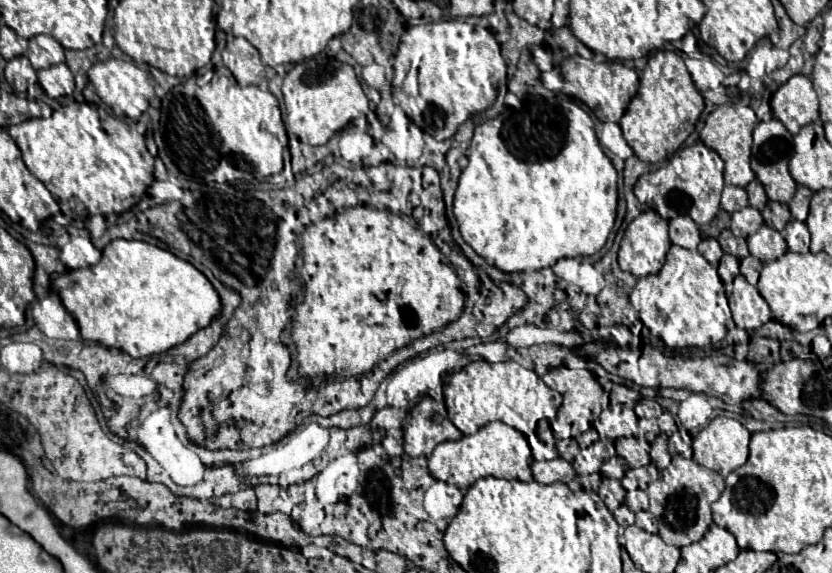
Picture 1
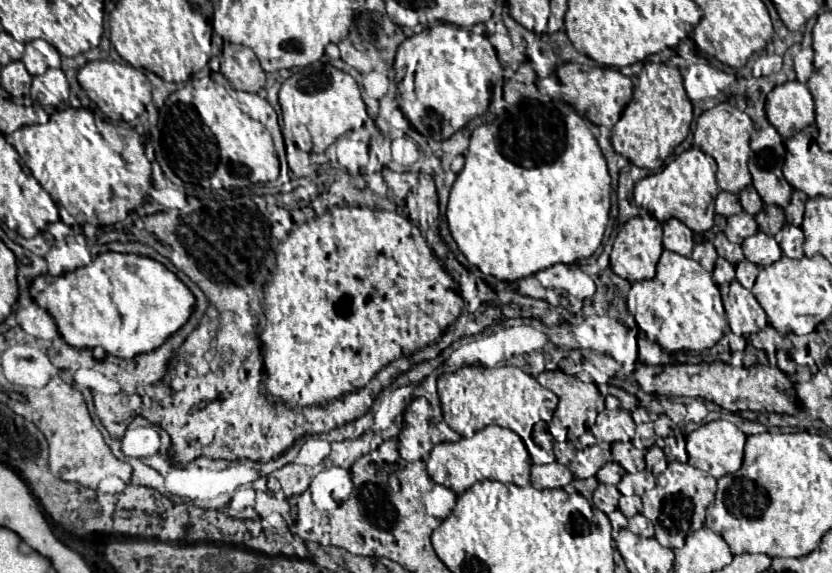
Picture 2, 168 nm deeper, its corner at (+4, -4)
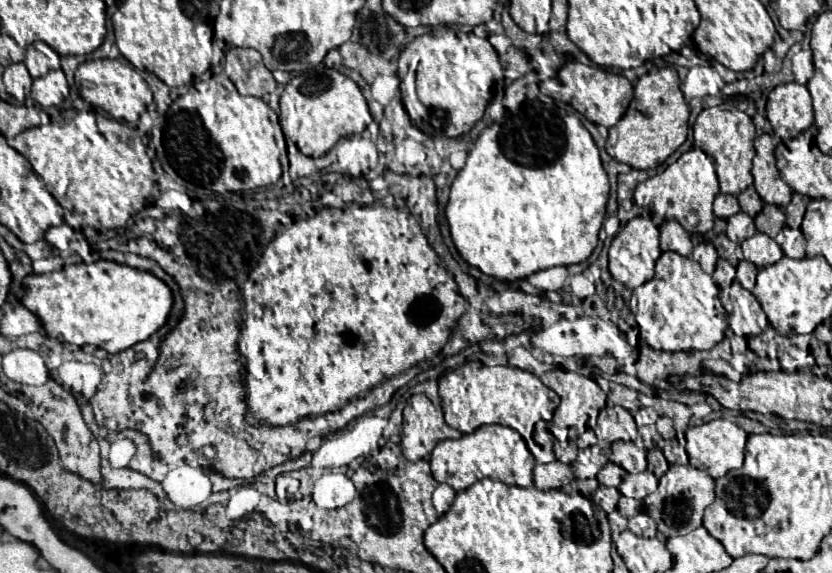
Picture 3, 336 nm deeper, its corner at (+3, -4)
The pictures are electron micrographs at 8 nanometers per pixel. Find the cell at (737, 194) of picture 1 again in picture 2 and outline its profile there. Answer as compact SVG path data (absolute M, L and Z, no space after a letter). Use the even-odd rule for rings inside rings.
M720 192L716 198L716 212L720 216L734 216L734 214L742 212L738 196L732 192Z

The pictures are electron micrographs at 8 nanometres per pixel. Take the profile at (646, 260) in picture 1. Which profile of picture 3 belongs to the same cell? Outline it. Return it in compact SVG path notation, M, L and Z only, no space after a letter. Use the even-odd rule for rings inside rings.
M637 216L637 218L629 220L613 238L611 248L609 248L609 272L617 282L621 282L633 290L653 278L653 266L659 256L661 256L659 228L649 218Z

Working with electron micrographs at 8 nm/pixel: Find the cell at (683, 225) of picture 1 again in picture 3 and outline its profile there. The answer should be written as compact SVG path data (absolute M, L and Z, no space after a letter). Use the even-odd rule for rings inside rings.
M675 220L663 222L659 230L661 230L661 250L663 252L671 250L681 256L691 256L691 250L693 250L691 238Z

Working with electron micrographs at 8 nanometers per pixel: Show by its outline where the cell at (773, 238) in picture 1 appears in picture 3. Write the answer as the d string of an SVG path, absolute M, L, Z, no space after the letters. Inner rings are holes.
M757 232L755 236L747 238L743 244L743 256L747 262L753 262L757 268L765 268L769 264L775 264L777 260L783 258L783 250L779 248L779 244L769 238L767 234Z

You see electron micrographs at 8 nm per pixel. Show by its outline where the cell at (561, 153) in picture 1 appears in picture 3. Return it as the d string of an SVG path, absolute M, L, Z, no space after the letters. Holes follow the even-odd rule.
M537 100L527 116L505 114L501 122L487 126L479 134L467 164L450 186L445 214L461 258L487 276L513 282L545 268L585 262L597 246L607 196L609 180L587 128L567 106Z

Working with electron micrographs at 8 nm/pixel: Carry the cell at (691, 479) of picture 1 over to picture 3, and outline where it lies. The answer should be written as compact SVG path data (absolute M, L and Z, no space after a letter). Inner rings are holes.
M671 464L667 474L661 476L657 492L649 494L643 500L643 504L645 504L645 512L657 522L657 530L665 538L671 538L671 536L689 534L691 530L699 528L701 526L701 518L703 518L703 510L713 500L715 500L715 480L707 472L697 470L693 466Z

